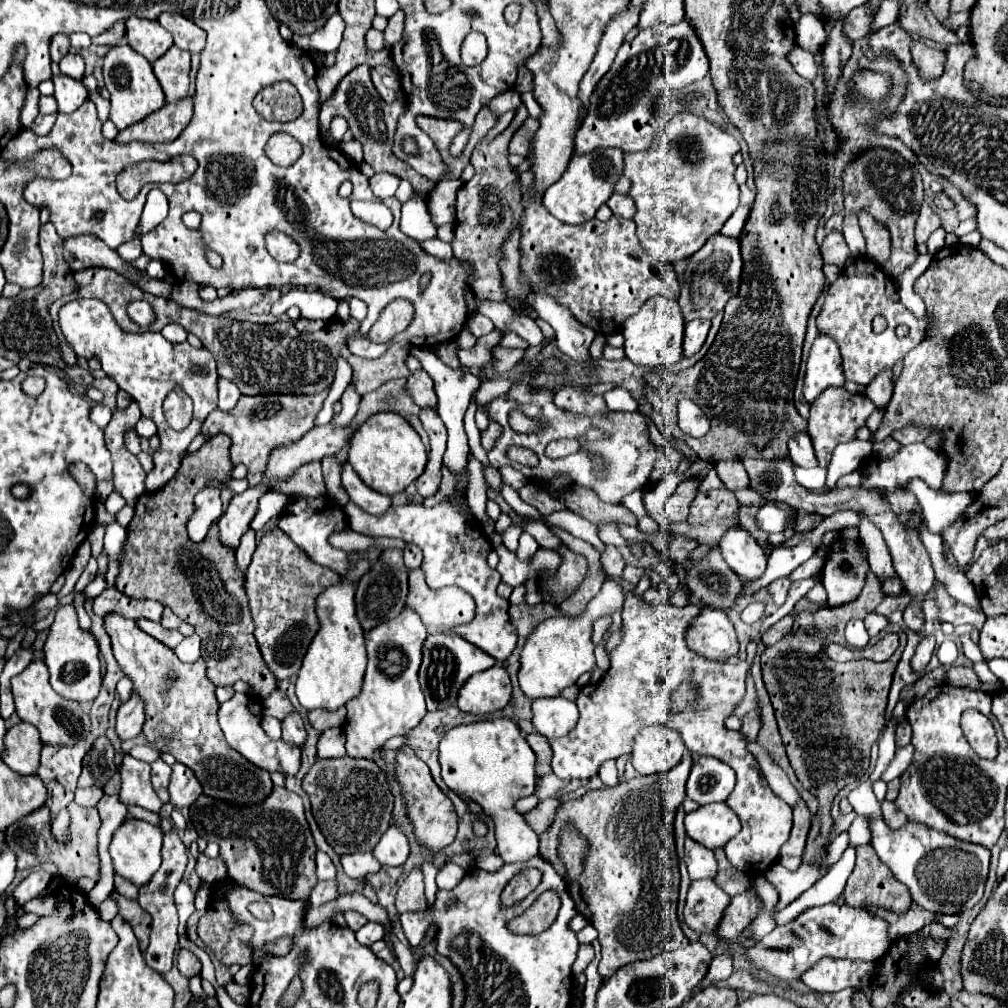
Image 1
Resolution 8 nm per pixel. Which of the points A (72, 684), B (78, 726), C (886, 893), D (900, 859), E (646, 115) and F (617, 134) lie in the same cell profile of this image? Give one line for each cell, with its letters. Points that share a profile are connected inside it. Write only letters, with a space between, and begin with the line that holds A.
A
B
C
D
E F

